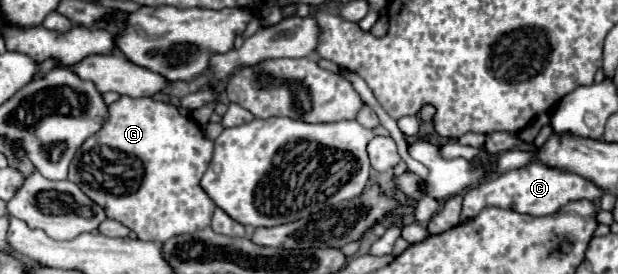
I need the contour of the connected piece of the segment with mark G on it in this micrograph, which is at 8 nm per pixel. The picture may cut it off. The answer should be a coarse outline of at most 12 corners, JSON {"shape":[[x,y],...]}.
{"shape":[[122,96],[68,178],[140,240],[210,226],[212,140]]}

